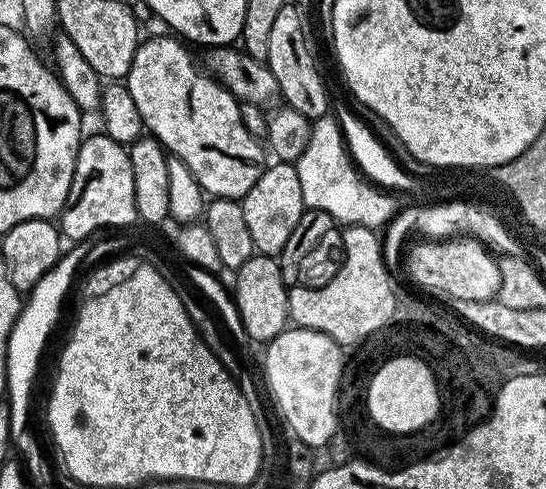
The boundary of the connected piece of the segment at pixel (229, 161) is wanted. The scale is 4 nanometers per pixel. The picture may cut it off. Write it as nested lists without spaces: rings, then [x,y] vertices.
[[[169,37],[145,39],[139,45],[124,85],[132,92],[143,127],[173,157],[188,164],[188,172],[196,176],[203,192],[241,200],[264,169],[259,139],[244,128],[238,99],[205,69],[199,66],[198,70],[185,41]]]

